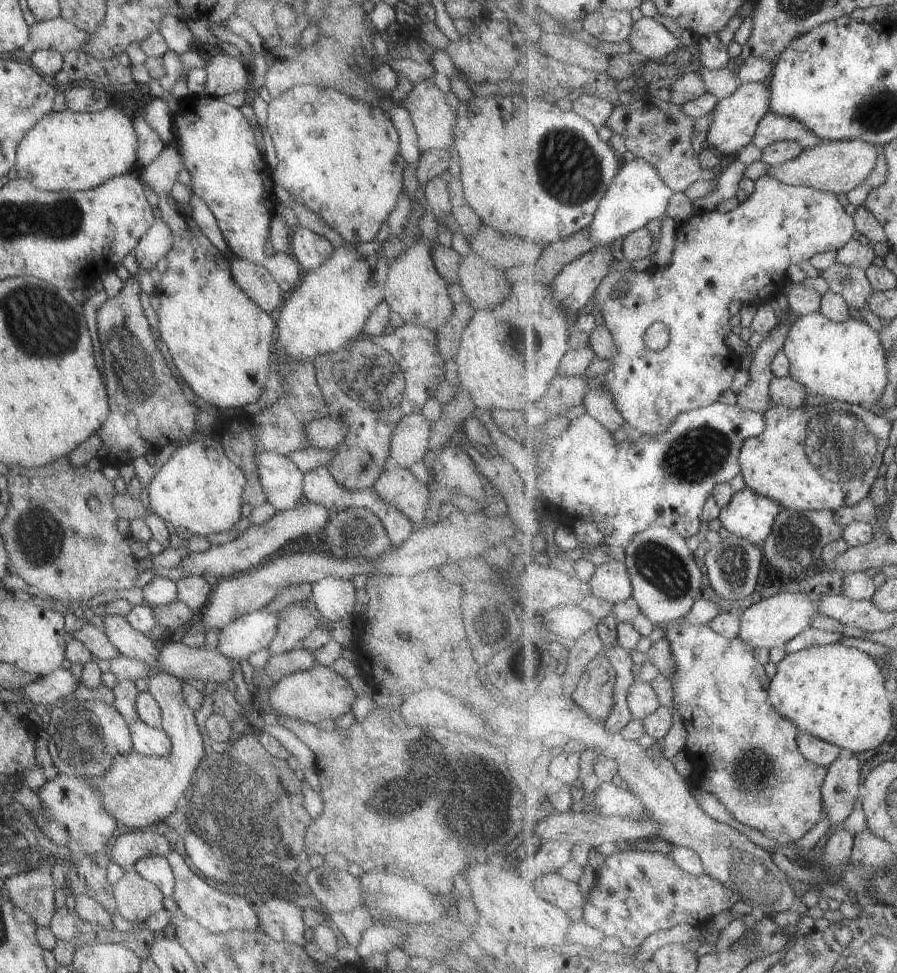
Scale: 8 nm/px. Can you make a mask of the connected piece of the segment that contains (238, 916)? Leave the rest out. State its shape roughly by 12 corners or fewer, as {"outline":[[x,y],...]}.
{"outline":[[173,850],[170,897],[212,933],[257,928],[256,908],[219,892]]}

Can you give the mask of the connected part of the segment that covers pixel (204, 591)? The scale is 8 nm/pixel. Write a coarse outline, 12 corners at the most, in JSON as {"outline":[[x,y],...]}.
{"outline":[[203,577],[176,580],[176,600],[199,614],[213,586]]}

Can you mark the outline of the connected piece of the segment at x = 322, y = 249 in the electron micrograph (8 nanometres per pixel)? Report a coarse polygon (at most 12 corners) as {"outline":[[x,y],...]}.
{"outline":[[299,224],[291,227],[289,255],[303,270],[321,266],[335,249]]}

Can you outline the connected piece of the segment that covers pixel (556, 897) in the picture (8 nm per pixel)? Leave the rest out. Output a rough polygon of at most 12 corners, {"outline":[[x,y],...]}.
{"outline":[[560,873],[541,875],[535,890],[563,910],[578,910],[586,896]]}

